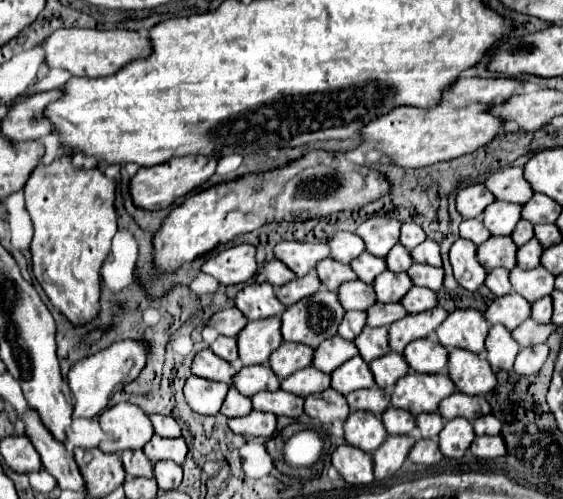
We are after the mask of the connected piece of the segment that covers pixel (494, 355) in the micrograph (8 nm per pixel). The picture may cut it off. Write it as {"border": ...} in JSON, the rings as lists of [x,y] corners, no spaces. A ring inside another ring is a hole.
{"border":[[[504,324],[490,328],[486,338],[486,358],[494,370],[512,370],[520,346],[512,338],[512,332]]]}

